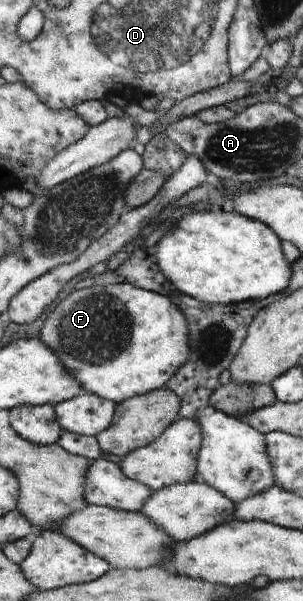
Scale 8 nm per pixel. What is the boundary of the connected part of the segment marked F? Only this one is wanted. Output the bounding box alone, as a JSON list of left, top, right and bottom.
[41,283,189,404]

